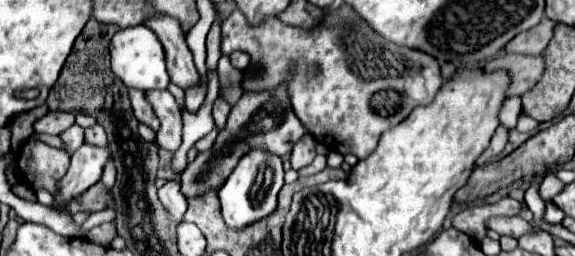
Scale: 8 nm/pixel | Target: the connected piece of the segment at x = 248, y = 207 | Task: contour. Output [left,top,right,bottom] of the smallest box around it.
[219,148,283,228]

